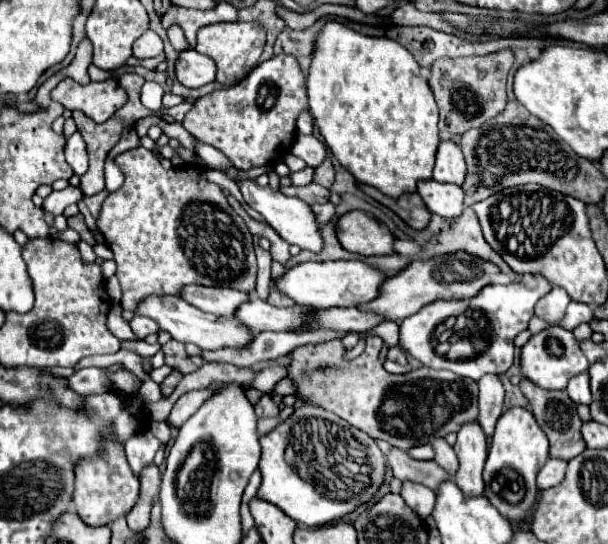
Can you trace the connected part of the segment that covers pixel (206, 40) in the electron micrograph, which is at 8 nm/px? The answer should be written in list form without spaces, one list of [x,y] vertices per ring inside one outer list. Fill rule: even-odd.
[[[246,21],[214,23],[214,25],[206,25],[198,31],[196,51],[212,57],[216,61],[216,67],[218,67],[216,81],[220,85],[236,85],[244,77],[248,77],[248,73],[258,65],[260,55],[264,51],[264,43],[266,43],[266,31],[256,23],[246,23]]]

